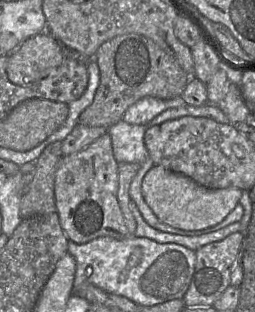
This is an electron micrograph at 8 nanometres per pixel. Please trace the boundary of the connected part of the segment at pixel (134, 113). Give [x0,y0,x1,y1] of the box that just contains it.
[122,96,187,125]

